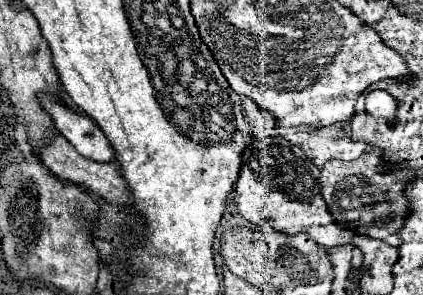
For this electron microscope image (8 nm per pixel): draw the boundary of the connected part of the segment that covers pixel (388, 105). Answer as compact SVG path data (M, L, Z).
M383 90L369 92L365 106L367 106L367 112L371 116L379 116L379 118L393 118L395 110L397 110L395 100L387 92L383 92Z

